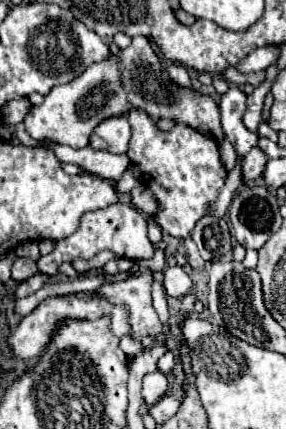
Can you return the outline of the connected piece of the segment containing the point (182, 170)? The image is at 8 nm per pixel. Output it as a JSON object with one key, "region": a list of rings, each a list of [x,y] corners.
{"region":[[[138,109],[130,111],[128,121],[132,125],[128,157],[140,169],[144,185],[152,191],[160,205],[152,219],[172,237],[190,237],[196,221],[210,213],[210,207],[224,187],[228,175],[220,159],[218,143],[210,141],[210,137],[202,137],[202,133],[186,125],[176,125],[172,131],[160,133],[156,129],[156,121]]]}

